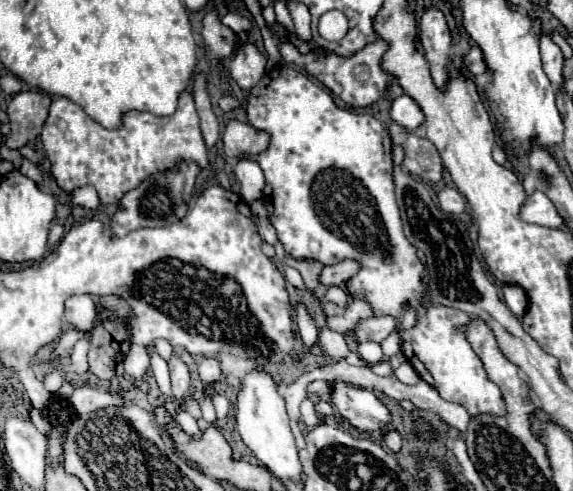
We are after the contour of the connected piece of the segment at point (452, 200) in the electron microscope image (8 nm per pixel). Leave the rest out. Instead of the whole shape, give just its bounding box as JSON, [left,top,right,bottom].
[439,188,467,214]

